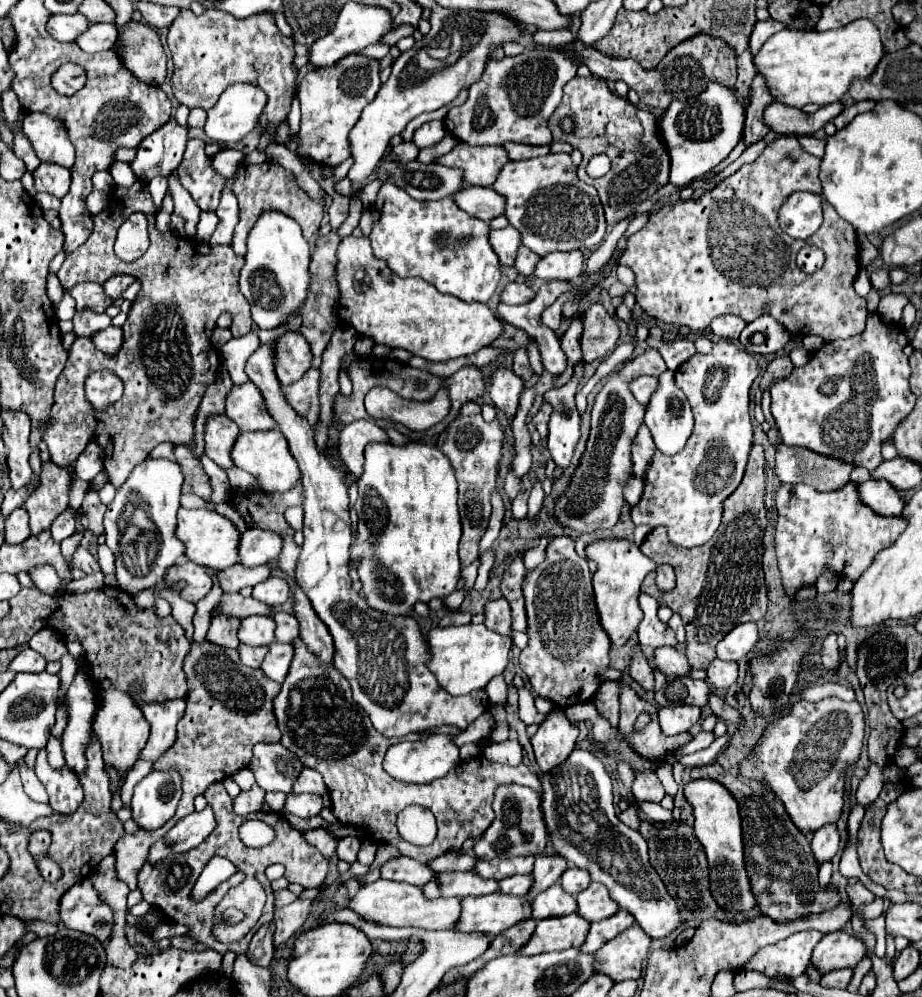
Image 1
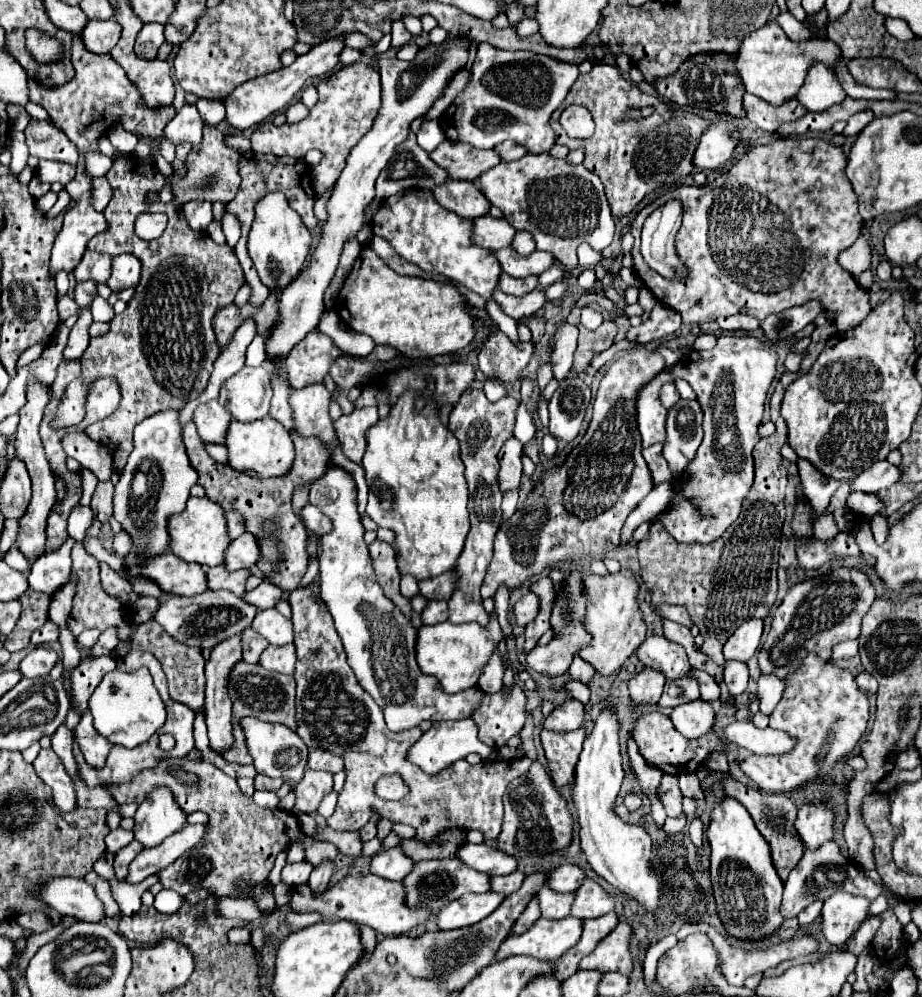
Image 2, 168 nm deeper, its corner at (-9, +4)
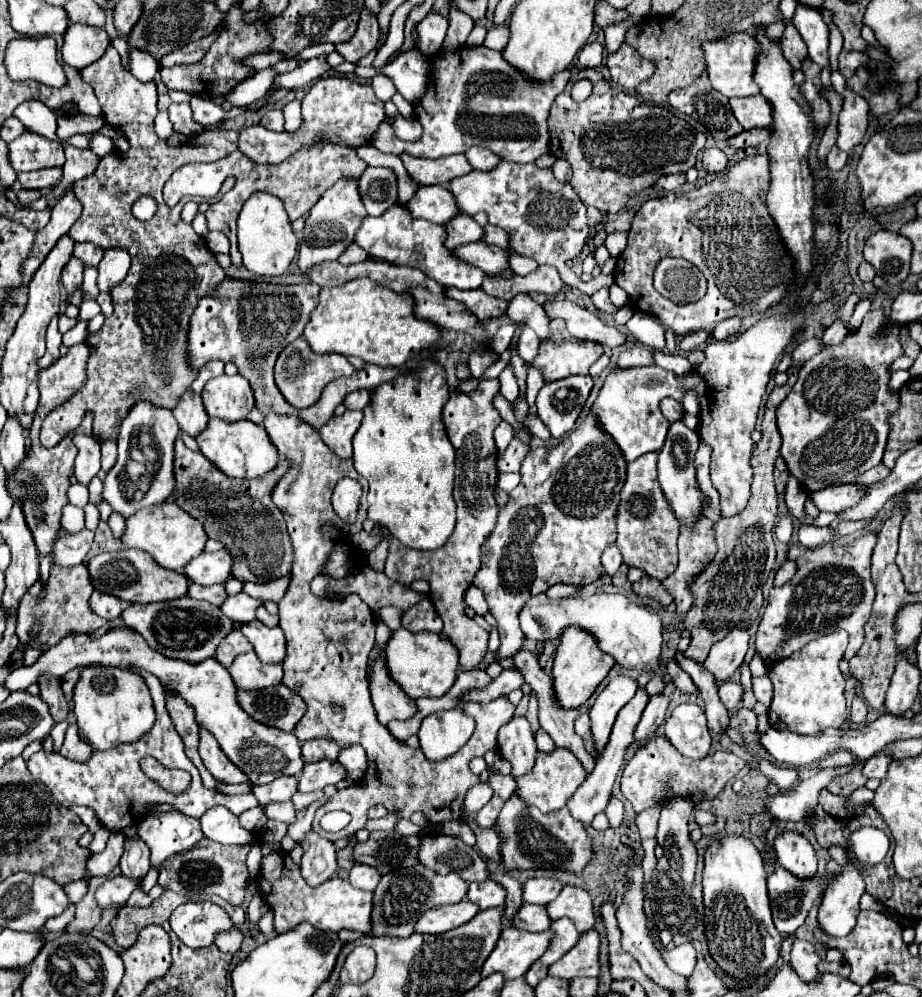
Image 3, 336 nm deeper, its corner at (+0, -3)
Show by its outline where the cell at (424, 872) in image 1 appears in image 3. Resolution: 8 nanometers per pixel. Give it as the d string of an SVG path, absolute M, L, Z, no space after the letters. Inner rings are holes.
M354 864L352 872L350 872L350 884L354 888L362 888L362 890L370 890L370 892L376 890L380 878L382 878L382 874L378 870L374 870L374 866L368 866L368 864Z

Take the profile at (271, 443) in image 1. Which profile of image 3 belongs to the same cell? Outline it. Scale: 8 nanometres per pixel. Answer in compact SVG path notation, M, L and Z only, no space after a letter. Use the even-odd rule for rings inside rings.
M210 418L208 428L198 434L196 438L200 452L218 466L218 470L222 470L226 476L230 478L246 478L246 480L254 480L264 476L266 472L270 472L280 456L276 446L270 442L268 432L264 426L258 426L250 420L242 420L242 422L226 422L226 420L218 420L218 418Z

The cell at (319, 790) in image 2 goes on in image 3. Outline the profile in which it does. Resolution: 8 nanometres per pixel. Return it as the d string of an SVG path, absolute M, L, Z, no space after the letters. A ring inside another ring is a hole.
M322 760L316 764L306 764L298 776L298 792L316 792L324 790L328 784L338 784L344 778L344 770L338 762ZM338 768L338 770L336 770Z

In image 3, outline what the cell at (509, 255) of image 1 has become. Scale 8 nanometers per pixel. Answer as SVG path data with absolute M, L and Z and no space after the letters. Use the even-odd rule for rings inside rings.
M458 214L458 218L452 218L446 224L448 238L446 238L446 248L454 250L470 242L480 242L484 236L484 228L468 214Z

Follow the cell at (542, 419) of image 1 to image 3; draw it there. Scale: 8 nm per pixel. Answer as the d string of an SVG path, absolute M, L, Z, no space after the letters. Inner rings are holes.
M508 324L500 327L500 330L494 334L491 338L492 349L497 353L501 354L509 348L512 338L516 331L516 325Z

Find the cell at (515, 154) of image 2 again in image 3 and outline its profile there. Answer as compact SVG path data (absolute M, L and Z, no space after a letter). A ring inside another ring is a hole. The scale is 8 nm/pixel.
M470 148L466 152L466 158L470 158L470 164L476 168L476 170L482 170L482 172L488 172L488 170L494 170L494 166L498 166L502 162L500 156L494 156L492 150L486 150L486 148Z

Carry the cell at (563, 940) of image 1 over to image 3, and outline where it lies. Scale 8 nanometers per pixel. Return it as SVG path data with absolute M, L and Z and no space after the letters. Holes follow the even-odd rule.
M514 926L504 928L494 954L490 954L490 958L482 966L482 978L494 972L502 972L508 980L524 976L530 966L548 950L552 938L554 930L536 934L528 930L518 930Z

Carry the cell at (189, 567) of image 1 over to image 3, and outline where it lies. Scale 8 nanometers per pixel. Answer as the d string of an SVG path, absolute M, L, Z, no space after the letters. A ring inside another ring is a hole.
M122 548L116 552L106 552L100 556L94 556L92 560L88 560L88 572L90 578L94 582L94 588L114 594L122 600L130 600L130 602L142 602L142 604L150 604L150 602L162 602L162 600L174 600L174 598L182 598L188 592L190 580L174 570L166 570L162 566L158 566L150 554L146 554L144 550L132 550L132 548Z

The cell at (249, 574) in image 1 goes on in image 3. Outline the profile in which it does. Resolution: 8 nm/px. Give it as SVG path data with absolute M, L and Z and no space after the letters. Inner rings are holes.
M190 584L188 596L194 600L206 600L216 606L222 606L222 602L228 598L224 584L212 584L212 586L200 586L200 584Z

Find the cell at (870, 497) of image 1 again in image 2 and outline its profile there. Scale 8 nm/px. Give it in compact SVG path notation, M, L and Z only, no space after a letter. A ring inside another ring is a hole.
M851 493L847 497L847 507L857 515L873 517L883 507L883 503L877 499L877 495L871 495L871 493Z

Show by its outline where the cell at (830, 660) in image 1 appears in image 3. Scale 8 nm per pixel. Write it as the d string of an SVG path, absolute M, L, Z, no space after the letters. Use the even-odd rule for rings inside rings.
M856 696L856 698L852 700L852 708L850 708L850 720L852 720L852 722L856 722L856 724L862 724L862 722L864 722L864 718L866 718L866 712L868 712L866 702L864 702L860 696Z

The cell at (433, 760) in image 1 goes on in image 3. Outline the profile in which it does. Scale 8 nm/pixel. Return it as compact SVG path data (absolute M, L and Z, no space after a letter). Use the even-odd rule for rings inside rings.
M460 708L442 710L422 720L418 730L420 748L432 762L444 760L458 752L474 732L474 718L466 716Z

